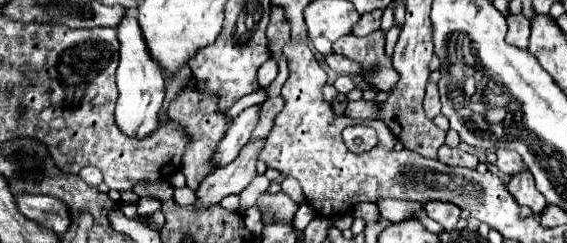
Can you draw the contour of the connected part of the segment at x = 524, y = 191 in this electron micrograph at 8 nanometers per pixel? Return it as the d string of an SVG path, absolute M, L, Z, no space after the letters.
M524 170L524 174L512 176L512 180L508 182L508 192L520 206L528 206L532 210L534 218L538 218L548 206L546 200L542 198L542 194L536 190L536 186L532 182L532 174L528 174L526 170Z

